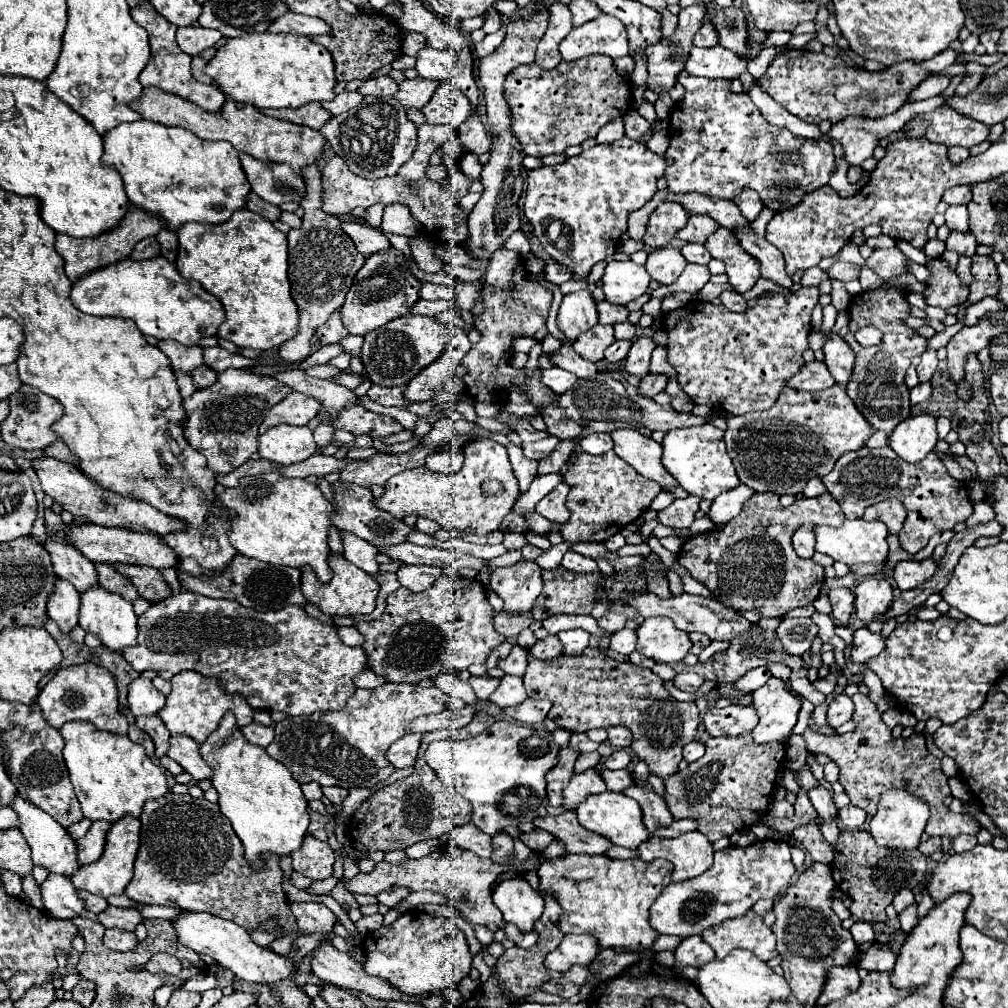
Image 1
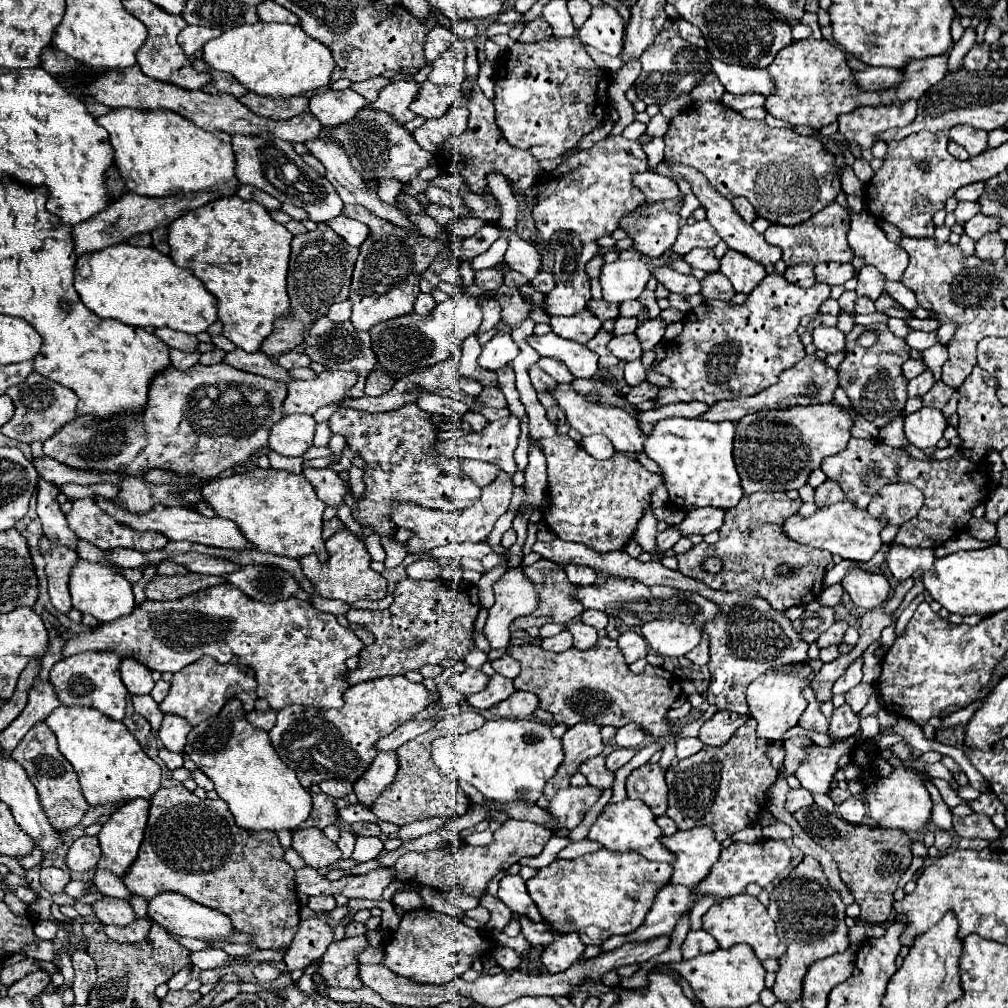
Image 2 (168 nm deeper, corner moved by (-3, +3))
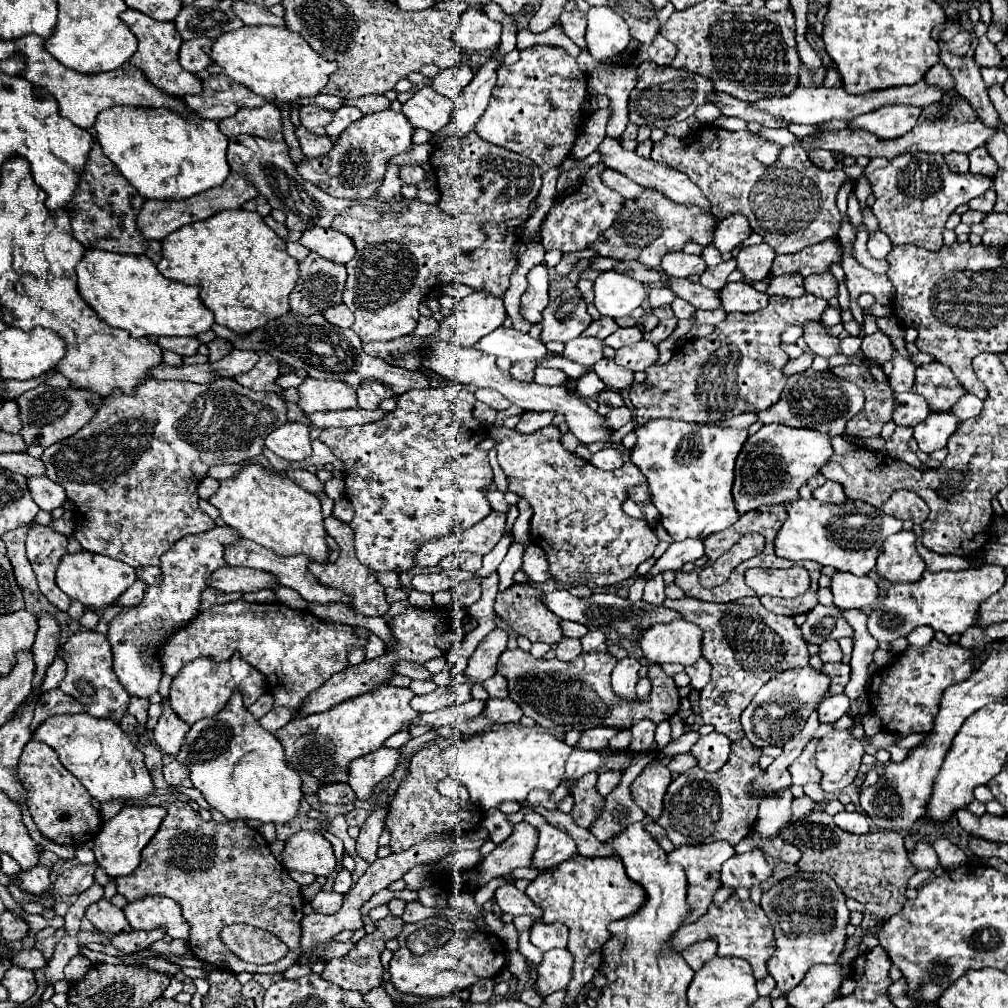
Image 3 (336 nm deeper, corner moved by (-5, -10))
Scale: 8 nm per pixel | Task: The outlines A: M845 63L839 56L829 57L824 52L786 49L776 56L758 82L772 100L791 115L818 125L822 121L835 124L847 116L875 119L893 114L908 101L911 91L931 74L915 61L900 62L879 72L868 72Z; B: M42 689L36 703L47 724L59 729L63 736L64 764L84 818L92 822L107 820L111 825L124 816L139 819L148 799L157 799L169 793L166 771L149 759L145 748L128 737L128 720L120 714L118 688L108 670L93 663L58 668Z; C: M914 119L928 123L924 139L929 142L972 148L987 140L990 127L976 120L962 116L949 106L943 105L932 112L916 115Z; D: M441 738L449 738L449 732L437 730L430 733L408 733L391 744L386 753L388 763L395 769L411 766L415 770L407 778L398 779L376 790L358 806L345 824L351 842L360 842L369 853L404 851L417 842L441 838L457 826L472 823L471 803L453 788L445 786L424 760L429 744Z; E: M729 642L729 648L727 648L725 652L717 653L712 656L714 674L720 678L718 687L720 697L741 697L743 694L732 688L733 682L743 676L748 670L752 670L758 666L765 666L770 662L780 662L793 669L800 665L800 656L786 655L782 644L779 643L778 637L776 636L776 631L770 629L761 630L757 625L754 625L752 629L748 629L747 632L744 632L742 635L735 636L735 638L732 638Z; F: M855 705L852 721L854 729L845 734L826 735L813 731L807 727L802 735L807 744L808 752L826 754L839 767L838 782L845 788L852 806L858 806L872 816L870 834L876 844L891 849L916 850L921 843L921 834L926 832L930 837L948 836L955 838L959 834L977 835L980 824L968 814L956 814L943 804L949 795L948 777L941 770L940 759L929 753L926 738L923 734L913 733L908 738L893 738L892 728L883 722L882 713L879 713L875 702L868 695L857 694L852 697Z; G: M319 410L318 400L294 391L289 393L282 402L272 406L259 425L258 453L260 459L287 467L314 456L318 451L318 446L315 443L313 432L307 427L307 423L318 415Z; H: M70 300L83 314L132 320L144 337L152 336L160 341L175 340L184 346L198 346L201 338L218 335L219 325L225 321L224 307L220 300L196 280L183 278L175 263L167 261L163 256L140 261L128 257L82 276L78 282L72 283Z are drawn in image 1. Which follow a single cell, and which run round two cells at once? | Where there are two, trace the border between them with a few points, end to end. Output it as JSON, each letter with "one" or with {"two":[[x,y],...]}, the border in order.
{"A":"one","B":{"two":[[59,729],[69,721],[82,720],[89,721],[101,730],[127,735]]},"C":"one","D":{"two":[[424,733],[414,760],[414,766]]},"E":"one","F":{"two":[[873,816],[878,800],[887,790],[902,789],[928,805],[929,816],[925,831]]},"G":{"two":[[306,426],[280,423],[260,434]]},"H":"one"}

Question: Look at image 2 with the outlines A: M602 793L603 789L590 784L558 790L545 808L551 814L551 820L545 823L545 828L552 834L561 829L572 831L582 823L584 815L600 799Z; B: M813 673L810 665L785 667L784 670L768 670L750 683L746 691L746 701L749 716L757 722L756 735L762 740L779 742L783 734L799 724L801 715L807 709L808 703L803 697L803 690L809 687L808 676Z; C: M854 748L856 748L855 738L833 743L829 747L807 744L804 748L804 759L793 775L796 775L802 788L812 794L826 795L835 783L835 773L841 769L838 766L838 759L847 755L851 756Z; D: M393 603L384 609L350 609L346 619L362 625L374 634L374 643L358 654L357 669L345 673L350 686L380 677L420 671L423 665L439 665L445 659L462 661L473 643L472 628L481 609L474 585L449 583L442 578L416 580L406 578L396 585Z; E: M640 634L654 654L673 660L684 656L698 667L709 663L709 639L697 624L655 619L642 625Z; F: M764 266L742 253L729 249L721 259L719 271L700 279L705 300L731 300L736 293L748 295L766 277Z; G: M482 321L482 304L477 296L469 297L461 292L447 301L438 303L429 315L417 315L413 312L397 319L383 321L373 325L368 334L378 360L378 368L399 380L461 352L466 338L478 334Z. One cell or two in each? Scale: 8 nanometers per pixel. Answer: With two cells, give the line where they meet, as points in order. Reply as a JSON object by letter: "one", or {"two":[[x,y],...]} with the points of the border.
{"A":"one","B":"one","C":"one","D":"one","E":{"two":[[703,634],[699,643],[682,655]]},"F":{"two":[[719,269],[728,281],[735,293]]},"G":"one"}

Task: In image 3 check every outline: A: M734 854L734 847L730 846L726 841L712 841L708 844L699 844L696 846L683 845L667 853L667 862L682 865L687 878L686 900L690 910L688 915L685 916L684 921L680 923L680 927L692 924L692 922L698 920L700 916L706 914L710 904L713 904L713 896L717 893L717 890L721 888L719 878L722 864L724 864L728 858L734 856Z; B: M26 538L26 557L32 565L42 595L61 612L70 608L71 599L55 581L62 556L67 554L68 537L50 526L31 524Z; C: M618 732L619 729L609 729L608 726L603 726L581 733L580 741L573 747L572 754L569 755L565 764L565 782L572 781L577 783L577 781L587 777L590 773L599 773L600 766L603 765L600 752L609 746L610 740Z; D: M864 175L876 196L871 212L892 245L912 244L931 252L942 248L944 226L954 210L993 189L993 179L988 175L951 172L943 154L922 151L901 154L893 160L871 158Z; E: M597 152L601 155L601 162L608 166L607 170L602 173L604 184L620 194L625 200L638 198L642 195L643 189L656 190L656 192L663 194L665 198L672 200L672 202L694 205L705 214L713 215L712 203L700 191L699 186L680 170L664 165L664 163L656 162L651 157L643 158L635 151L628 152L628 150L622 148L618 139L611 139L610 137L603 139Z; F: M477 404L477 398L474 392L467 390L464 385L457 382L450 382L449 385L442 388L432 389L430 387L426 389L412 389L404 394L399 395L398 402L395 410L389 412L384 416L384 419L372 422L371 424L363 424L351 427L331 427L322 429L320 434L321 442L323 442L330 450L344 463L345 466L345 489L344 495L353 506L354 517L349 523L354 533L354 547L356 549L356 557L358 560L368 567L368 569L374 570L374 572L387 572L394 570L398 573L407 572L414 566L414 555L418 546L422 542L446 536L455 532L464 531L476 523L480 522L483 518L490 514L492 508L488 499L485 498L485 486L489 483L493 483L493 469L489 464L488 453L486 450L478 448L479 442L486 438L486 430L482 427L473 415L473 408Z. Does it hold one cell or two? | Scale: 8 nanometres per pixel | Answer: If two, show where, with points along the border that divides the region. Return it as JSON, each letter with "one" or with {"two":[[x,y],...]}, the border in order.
{"A":"one","B":"one","C":{"two":[[575,747],[587,750],[599,753]]},"D":"one","E":{"two":[[608,168],[619,171],[636,181],[643,188]]},"F":"one"}

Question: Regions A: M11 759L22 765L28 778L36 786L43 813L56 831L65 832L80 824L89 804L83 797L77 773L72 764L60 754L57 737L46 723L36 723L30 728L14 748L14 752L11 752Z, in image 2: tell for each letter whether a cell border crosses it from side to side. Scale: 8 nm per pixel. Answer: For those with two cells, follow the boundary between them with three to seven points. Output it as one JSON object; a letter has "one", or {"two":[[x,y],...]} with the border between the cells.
{"A":"one"}

